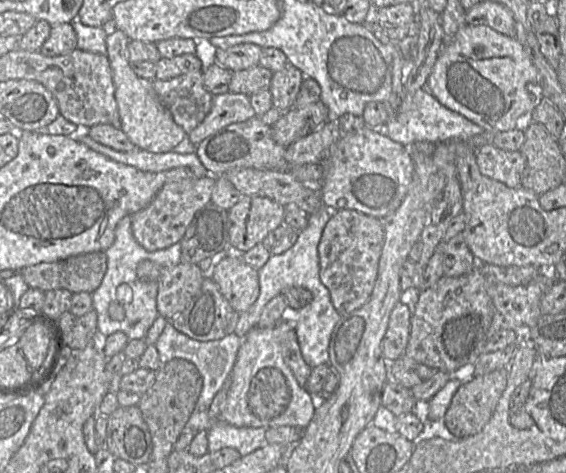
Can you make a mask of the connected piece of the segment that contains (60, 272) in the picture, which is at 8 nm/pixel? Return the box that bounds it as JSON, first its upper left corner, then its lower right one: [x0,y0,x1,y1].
[20,251,107,294]

